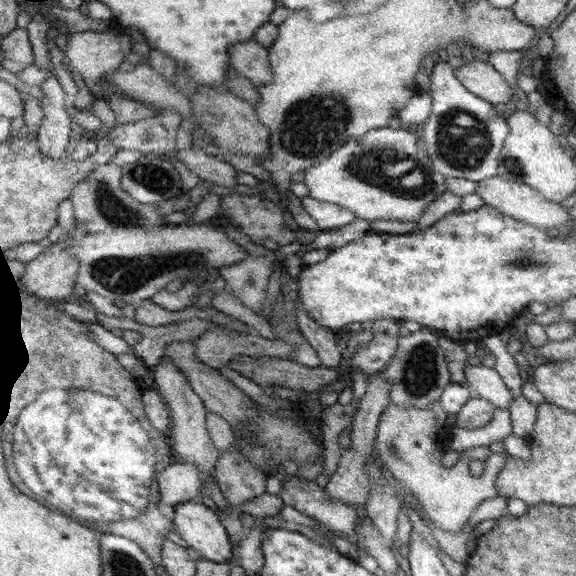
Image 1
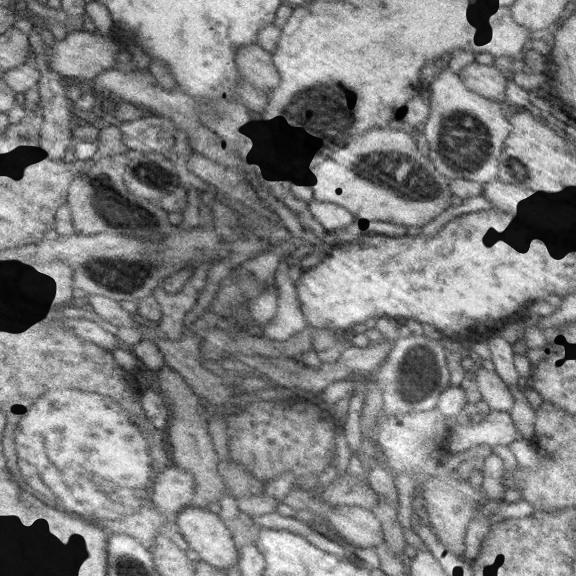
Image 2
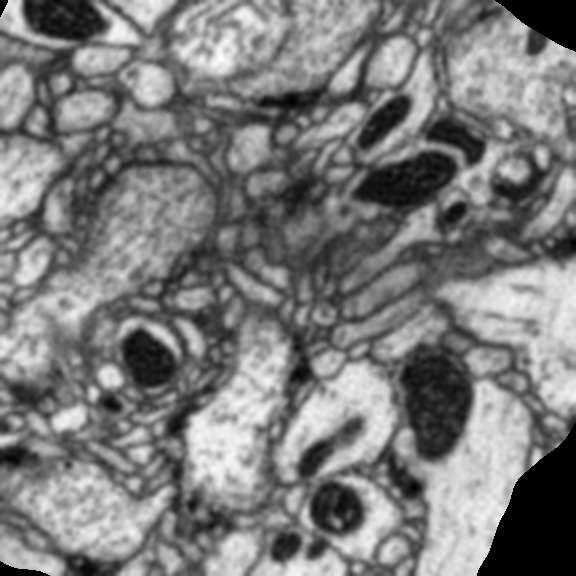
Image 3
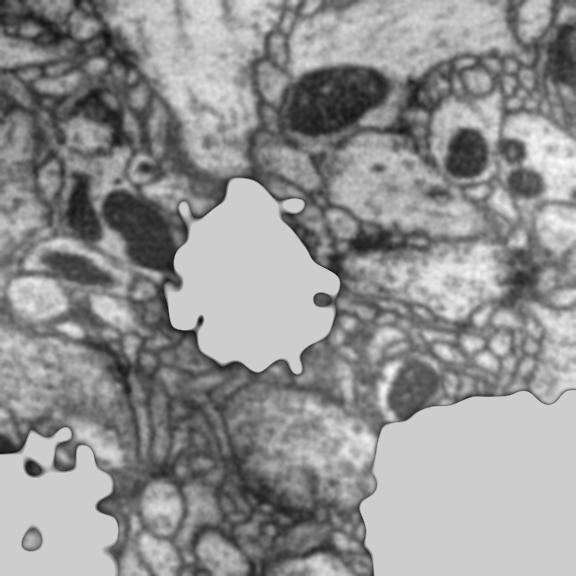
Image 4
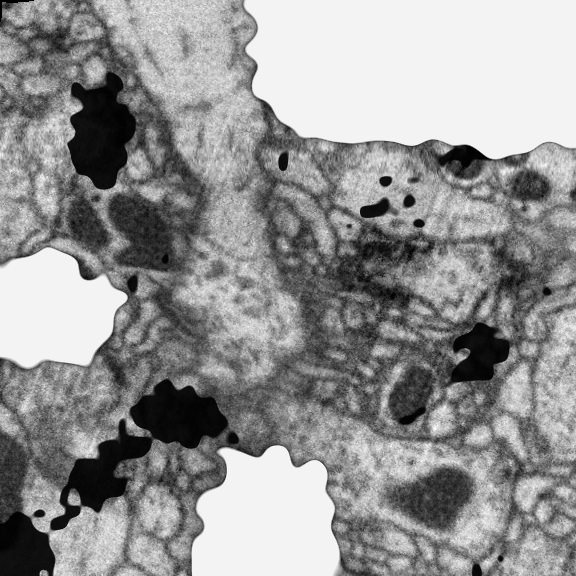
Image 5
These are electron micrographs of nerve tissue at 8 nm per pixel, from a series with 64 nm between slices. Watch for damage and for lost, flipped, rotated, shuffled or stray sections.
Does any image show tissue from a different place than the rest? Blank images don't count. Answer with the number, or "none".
none

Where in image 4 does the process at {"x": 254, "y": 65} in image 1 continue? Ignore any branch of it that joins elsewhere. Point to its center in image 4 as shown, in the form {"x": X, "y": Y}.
{"x": 273, "y": 83}

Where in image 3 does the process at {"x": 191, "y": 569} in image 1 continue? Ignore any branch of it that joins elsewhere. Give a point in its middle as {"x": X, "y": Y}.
{"x": 97, "y": 62}

